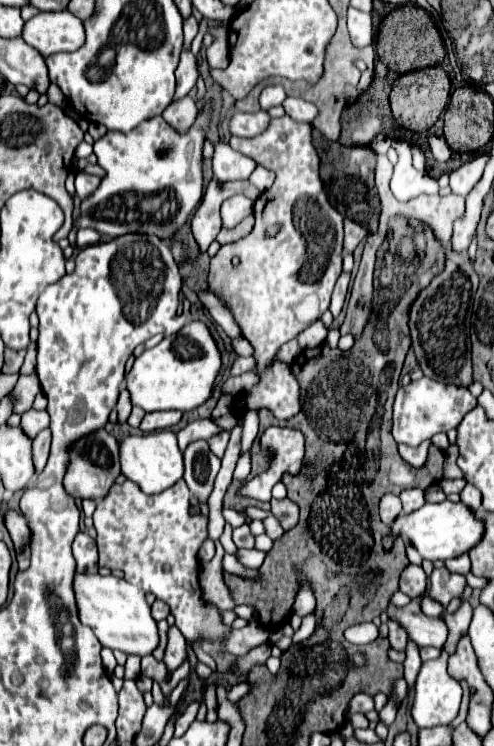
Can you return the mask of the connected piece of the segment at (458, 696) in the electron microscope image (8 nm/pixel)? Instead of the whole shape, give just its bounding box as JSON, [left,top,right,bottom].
[412,649,462,727]

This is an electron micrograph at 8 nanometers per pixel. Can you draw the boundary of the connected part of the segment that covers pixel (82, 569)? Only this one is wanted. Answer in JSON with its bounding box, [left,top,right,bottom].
[72,533,98,573]

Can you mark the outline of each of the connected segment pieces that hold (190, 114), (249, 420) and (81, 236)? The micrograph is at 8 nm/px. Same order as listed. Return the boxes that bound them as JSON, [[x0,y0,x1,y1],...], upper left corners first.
[[162,95,198,133],[239,410,259,456],[76,229,100,249]]

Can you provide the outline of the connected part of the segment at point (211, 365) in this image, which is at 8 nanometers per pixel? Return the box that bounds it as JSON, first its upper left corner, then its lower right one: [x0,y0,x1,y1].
[126,321,220,411]

